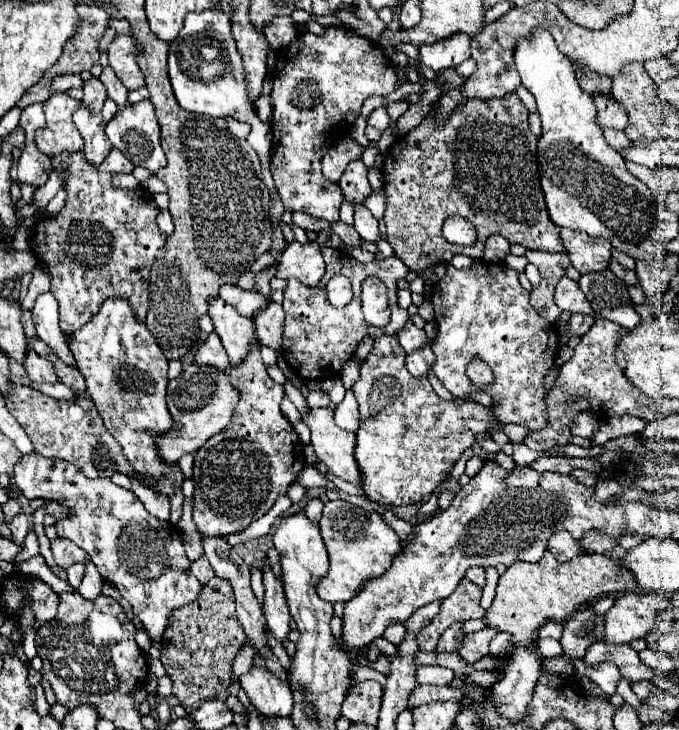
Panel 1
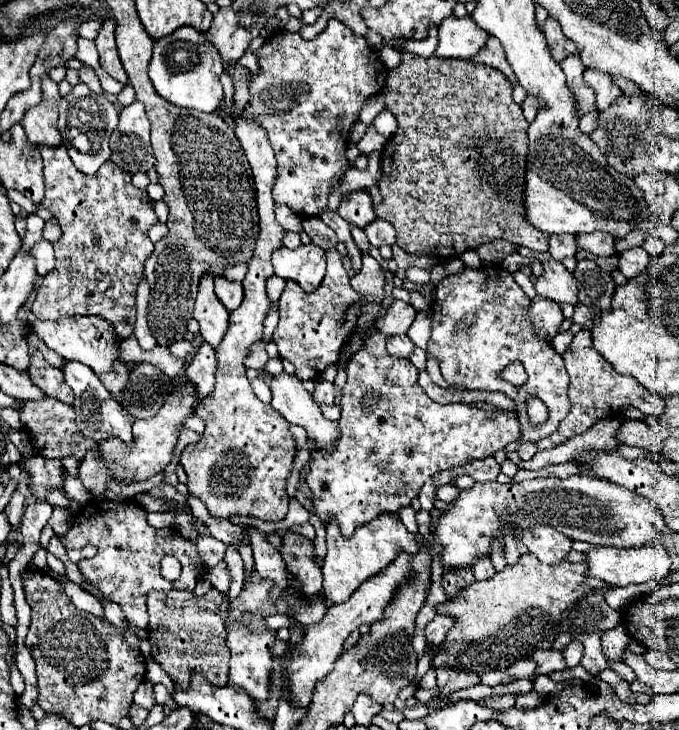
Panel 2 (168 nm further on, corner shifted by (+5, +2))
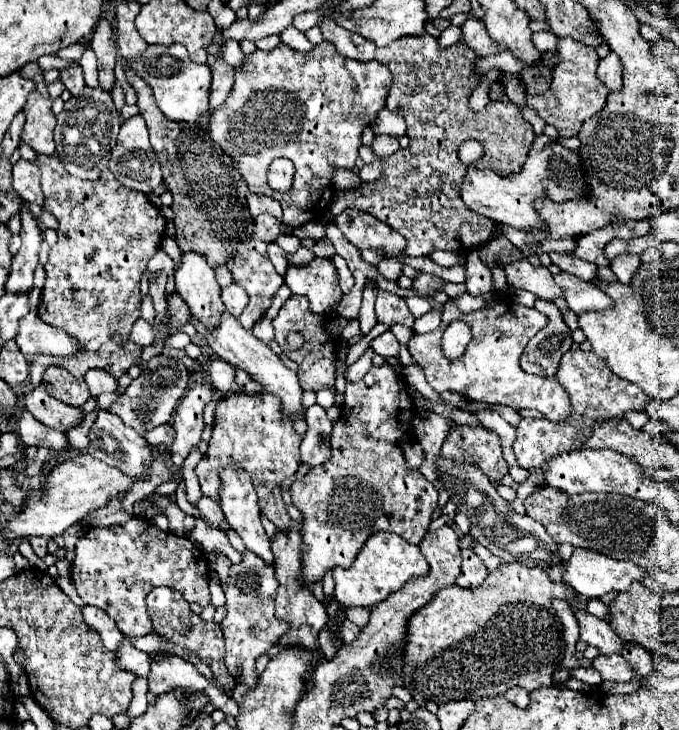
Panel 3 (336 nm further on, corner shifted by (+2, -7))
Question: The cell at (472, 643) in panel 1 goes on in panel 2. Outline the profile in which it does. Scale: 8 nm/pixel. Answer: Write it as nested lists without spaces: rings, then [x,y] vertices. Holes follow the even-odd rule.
[[[438,668],[436,670],[436,690],[440,692],[438,700],[442,704],[448,702],[450,694],[470,688],[474,684],[480,684],[480,678],[476,674],[468,674],[466,670],[452,670],[452,668]]]

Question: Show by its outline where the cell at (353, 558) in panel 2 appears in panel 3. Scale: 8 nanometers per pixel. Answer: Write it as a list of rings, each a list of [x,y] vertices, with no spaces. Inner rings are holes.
[[[373,533],[349,569],[333,569],[333,599],[343,607],[373,607],[395,589],[401,589],[409,579],[421,577],[427,571],[429,565],[417,545],[397,537],[395,533]]]

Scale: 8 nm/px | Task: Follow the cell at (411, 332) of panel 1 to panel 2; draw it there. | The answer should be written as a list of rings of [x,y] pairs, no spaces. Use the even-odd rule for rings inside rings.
[[[394,300],[386,314],[382,318],[376,320],[376,330],[384,332],[386,336],[396,336],[396,334],[406,334],[410,324],[414,322],[414,316],[416,316],[416,310],[406,304],[406,302],[400,302],[400,300]]]

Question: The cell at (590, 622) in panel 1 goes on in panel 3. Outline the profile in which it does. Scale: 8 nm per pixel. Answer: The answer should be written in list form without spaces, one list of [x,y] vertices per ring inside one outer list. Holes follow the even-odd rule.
[[[591,599],[589,603],[587,603],[587,609],[585,609],[589,615],[595,615],[595,617],[599,617],[599,619],[603,619],[603,621],[607,621],[607,617],[609,617],[609,607],[603,603],[603,601],[599,601],[599,599]]]

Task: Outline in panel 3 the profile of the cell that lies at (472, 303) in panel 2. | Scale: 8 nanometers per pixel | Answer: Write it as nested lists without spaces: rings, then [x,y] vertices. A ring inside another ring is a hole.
[[[495,297],[495,301],[475,313],[461,313],[455,309],[453,301],[443,305],[443,319],[441,327],[427,335],[415,335],[409,341],[409,353],[425,371],[427,383],[441,391],[455,391],[471,401],[485,401],[485,403],[501,403],[513,409],[529,407],[543,413],[547,421],[561,423],[569,417],[569,393],[561,387],[557,377],[537,377],[529,375],[521,369],[519,359],[533,335],[547,325],[547,317],[541,315],[535,307],[525,307],[513,303],[507,297]],[[451,321],[465,321],[471,327],[473,339],[467,345],[463,357],[457,361],[447,361],[441,353],[441,335]]]

